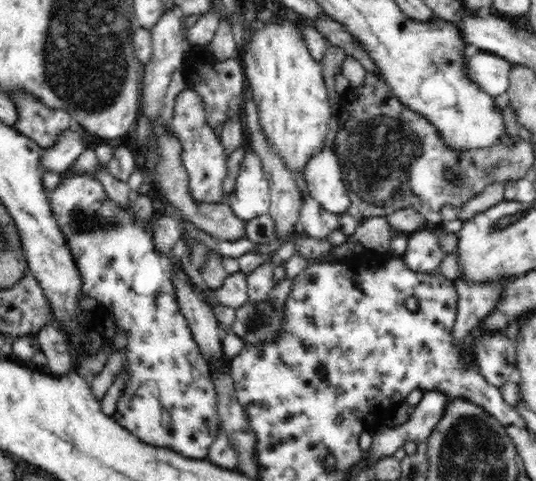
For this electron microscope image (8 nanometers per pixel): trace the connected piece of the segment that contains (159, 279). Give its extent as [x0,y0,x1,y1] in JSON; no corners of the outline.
[48,171,220,460]

